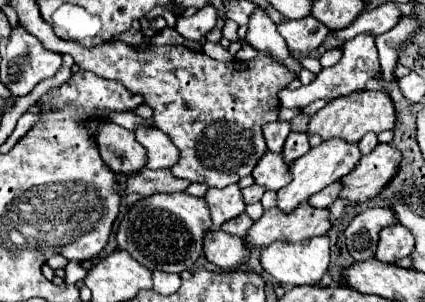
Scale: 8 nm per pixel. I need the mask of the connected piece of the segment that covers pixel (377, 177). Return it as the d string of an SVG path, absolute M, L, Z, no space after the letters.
M377 144L373 148L373 152L371 154L365 154L361 158L361 162L357 164L357 168L343 178L345 188L341 192L341 198L347 198L353 204L367 202L367 200L375 198L375 194L379 194L381 188L395 176L395 172L399 170L399 162L401 162L401 150L399 148L395 148L391 144Z

